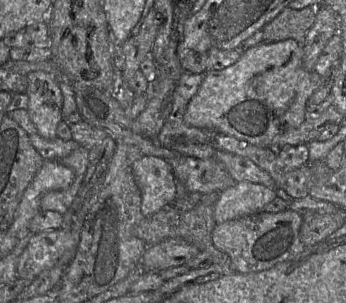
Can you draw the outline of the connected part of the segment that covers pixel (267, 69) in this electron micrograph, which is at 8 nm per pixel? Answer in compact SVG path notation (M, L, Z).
M296 40L260 43L247 49L234 64L204 73L197 93L187 105L184 121L259 147L271 147L278 134L303 123L307 100L322 84L323 77L304 68L303 49Z

